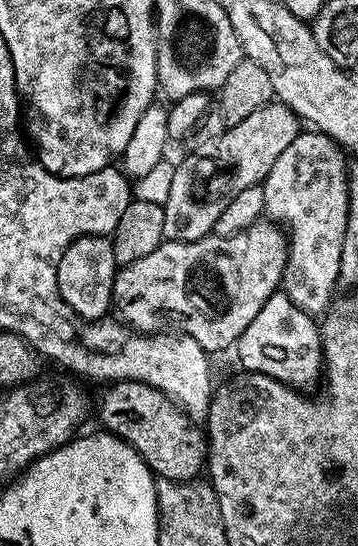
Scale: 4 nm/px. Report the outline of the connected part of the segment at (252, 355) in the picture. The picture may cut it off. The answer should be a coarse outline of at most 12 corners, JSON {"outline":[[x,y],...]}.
{"outline":[[280,289],[234,345],[244,371],[304,389],[317,320]]}

